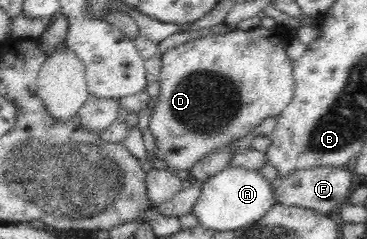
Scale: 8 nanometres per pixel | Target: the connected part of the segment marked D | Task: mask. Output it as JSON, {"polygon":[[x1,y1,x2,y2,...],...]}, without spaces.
{"polygon":[[260,25,248,31,208,34,160,55,160,95,149,122,156,138,155,157,162,159,171,171,189,170,207,153,245,137,267,117,277,116,295,92,293,62,286,56,288,41,279,27,264,29]]}

